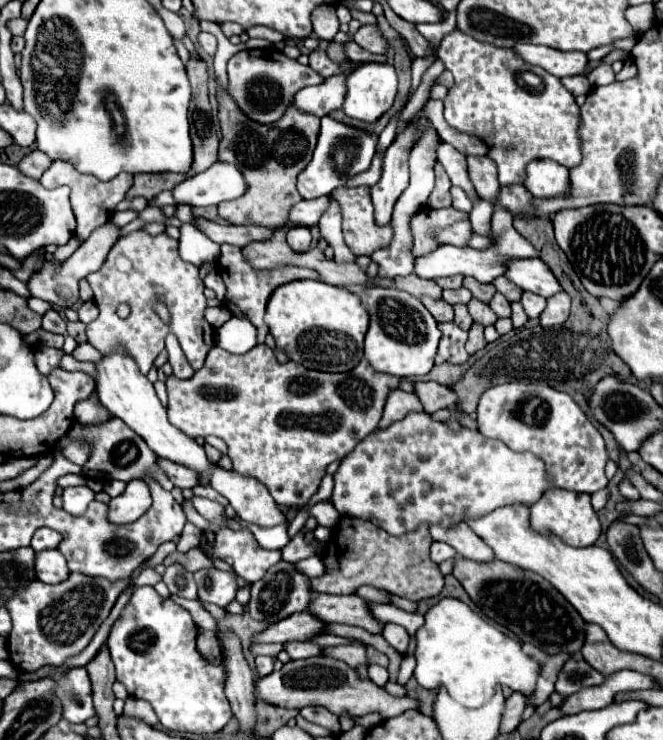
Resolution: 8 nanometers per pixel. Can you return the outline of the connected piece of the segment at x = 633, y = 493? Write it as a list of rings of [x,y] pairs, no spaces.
[[[625,477],[618,485],[620,493],[628,500],[638,501],[641,496],[638,490],[630,483],[630,481]]]

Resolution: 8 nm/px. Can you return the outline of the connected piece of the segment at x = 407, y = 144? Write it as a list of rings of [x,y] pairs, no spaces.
[[[415,114],[411,118],[411,122],[395,136],[393,144],[387,148],[385,162],[383,162],[383,176],[375,186],[371,186],[375,220],[379,224],[387,224],[391,220],[393,206],[395,206],[399,194],[409,184],[411,148],[417,144],[417,134],[423,132],[429,124],[431,124],[429,118]]]

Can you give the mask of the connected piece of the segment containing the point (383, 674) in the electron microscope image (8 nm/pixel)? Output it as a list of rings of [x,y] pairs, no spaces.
[[[371,664],[369,666],[369,678],[375,682],[375,684],[379,684],[379,686],[383,686],[385,682],[387,682],[387,670],[383,668],[383,666],[377,666],[377,664]]]

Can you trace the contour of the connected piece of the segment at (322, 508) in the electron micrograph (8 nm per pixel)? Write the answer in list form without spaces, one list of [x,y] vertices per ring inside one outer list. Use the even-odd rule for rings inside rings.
[[[325,500],[313,505],[311,510],[309,510],[309,514],[317,518],[317,524],[327,526],[327,528],[333,528],[333,526],[339,522],[339,514],[337,514],[337,510],[333,508],[331,502],[325,502]]]

